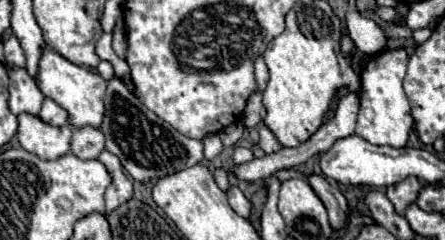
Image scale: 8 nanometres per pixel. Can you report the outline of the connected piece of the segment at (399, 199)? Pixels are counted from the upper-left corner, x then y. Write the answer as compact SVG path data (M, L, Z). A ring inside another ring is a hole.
M404 179L404 183L396 183L388 187L388 199L394 203L396 213L402 215L406 207L416 201L420 187L422 187L420 179Z

